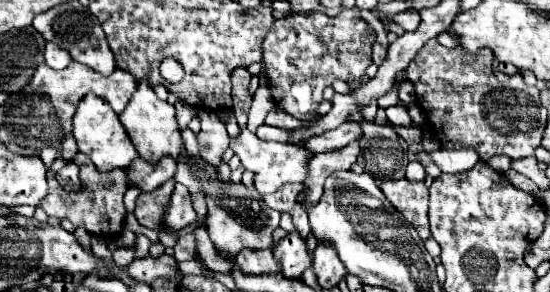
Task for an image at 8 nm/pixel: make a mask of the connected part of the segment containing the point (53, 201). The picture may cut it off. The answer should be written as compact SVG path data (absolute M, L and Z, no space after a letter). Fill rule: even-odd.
M80 164L80 190L66 190L58 184L54 172L48 172L48 196L42 200L42 208L48 216L56 218L68 218L76 228L84 228L92 234L104 236L104 238L114 238L122 232L122 220L126 216L124 208L124 192L128 190L128 178L126 170L112 170L112 172L98 172L94 164Z

